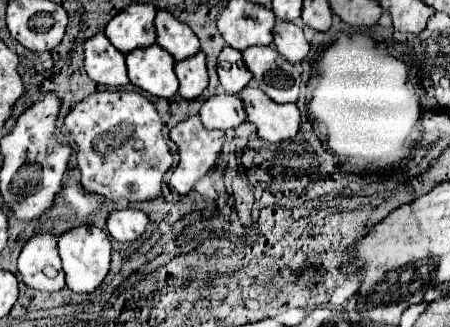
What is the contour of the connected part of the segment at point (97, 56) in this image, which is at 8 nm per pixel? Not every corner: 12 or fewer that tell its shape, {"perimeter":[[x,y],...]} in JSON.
{"perimeter":[[104,33],[86,39],[86,73],[110,87],[128,83],[124,55]]}

